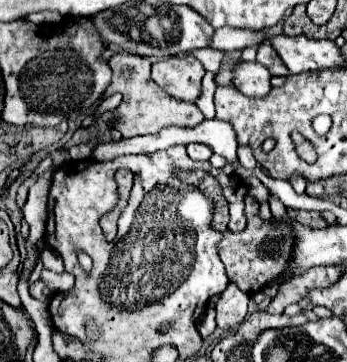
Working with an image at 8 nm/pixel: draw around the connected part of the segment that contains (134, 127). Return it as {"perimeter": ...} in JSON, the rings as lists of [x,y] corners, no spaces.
{"perimeter":[[[118,52],[108,60],[112,68],[112,82],[104,92],[104,98],[120,92],[122,104],[116,108],[114,128],[120,130],[124,138],[132,138],[136,134],[156,134],[166,126],[180,126],[180,128],[194,128],[198,126],[204,116],[198,108],[150,108],[150,60],[144,56],[136,56],[130,52]]]}

